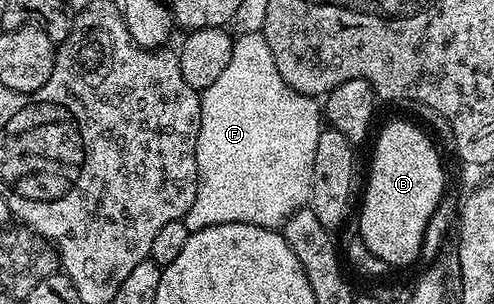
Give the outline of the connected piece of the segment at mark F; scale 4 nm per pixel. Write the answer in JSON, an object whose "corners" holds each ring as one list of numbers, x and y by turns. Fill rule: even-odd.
{"corners":[[264,32,243,33,234,40,231,47,231,60,227,67,219,74,215,83,207,87,201,93,201,126,199,127,199,139,197,140,197,194,195,203,187,211,184,223,190,233,206,229,212,225,223,223,247,223,258,225,264,229,277,229,284,226,285,220,295,210,308,206,311,195,311,179,315,167,315,147,319,144,319,135,323,128,323,105,318,98,308,97,283,83,283,75,279,75,279,67,275,67,275,58,271,55,271,47,267,47,267,39]]}

